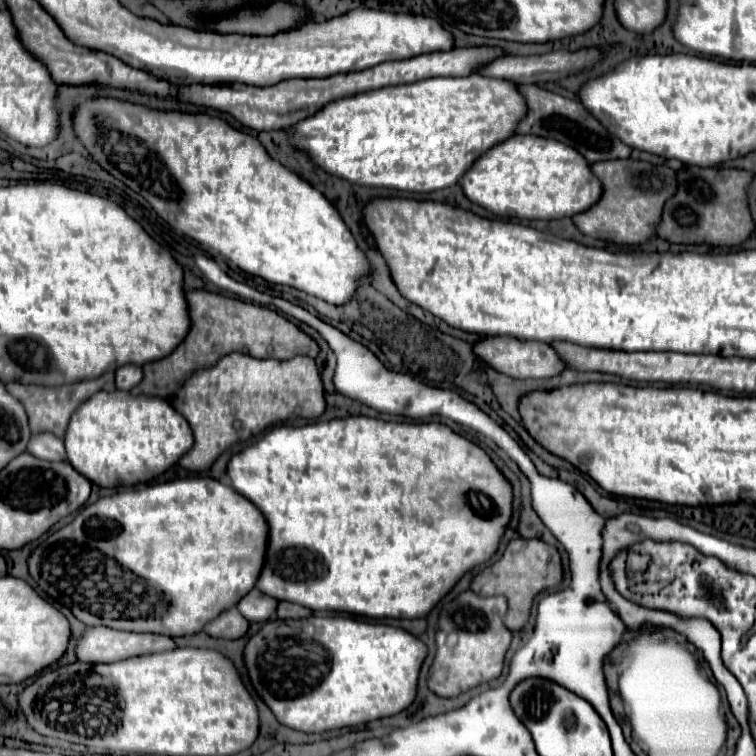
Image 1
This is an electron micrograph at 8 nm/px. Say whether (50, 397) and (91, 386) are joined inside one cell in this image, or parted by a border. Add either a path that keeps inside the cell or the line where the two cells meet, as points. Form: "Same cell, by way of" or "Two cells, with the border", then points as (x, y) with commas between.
Same cell, by way of (51, 394)

